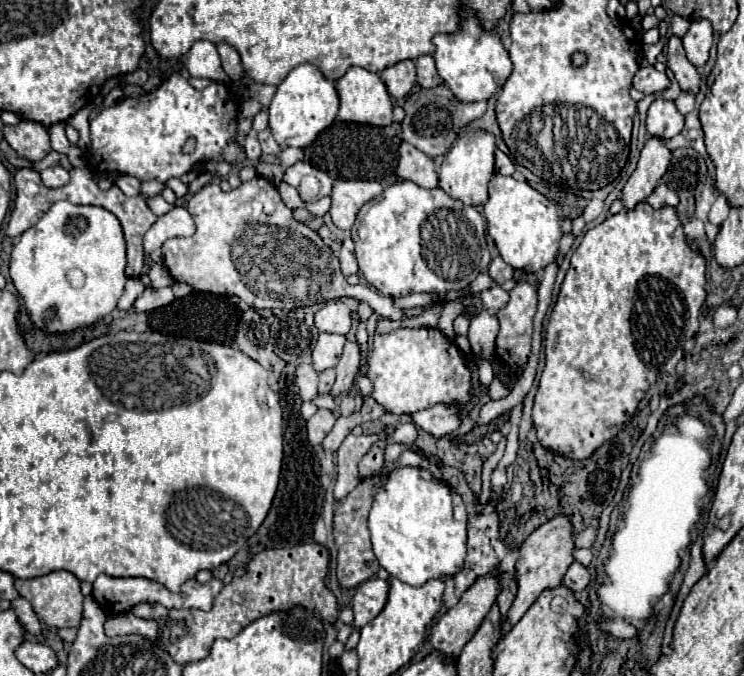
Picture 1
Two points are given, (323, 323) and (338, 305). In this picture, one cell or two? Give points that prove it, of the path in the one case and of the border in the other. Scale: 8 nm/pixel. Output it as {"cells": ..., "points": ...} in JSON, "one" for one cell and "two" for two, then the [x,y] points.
{"cells":"one","points":[[332,315]]}

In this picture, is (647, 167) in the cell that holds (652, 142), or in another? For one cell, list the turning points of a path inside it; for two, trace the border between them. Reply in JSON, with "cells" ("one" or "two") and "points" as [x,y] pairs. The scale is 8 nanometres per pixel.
{"cells":"one","points":[[649,155]]}

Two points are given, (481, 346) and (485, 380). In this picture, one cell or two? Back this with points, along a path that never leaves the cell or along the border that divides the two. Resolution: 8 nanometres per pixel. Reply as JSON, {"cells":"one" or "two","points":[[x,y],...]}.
{"cells":"two","points":[[474,360],[477,360],[478,362],[492,361]]}

